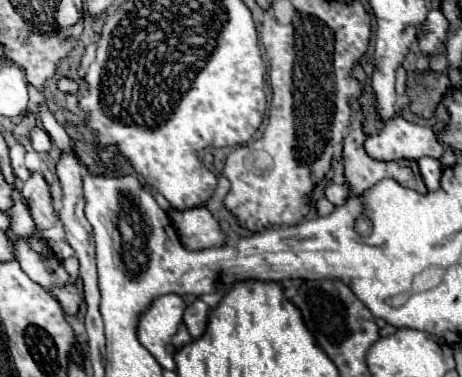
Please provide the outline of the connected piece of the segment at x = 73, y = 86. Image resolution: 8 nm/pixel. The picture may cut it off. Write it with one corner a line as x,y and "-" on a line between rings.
62,76
58,80
58,90
64,94
78,94
78,80
70,76

